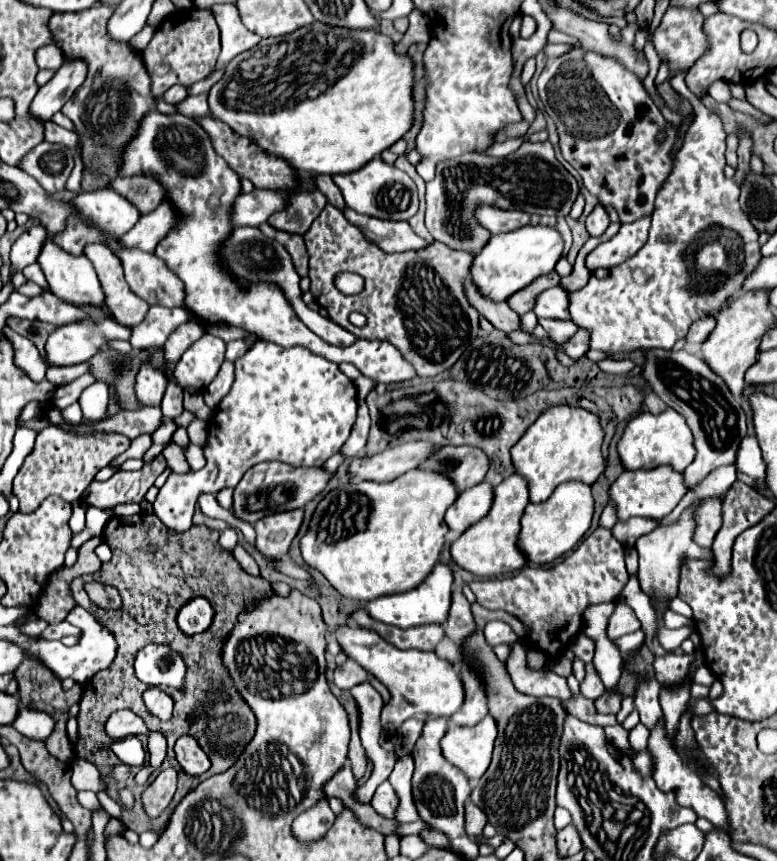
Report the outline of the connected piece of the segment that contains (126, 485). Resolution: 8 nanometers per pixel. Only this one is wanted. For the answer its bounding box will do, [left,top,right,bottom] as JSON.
[83,456,167,510]

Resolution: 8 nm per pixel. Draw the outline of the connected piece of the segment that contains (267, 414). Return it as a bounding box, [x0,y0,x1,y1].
[153,340,357,532]

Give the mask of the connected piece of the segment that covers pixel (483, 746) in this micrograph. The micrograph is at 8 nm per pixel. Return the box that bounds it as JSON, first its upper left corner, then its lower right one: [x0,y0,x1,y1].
[441,716,495,782]

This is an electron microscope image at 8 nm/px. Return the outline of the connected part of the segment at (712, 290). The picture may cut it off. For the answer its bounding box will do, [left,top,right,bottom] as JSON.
[571,74,761,352]

